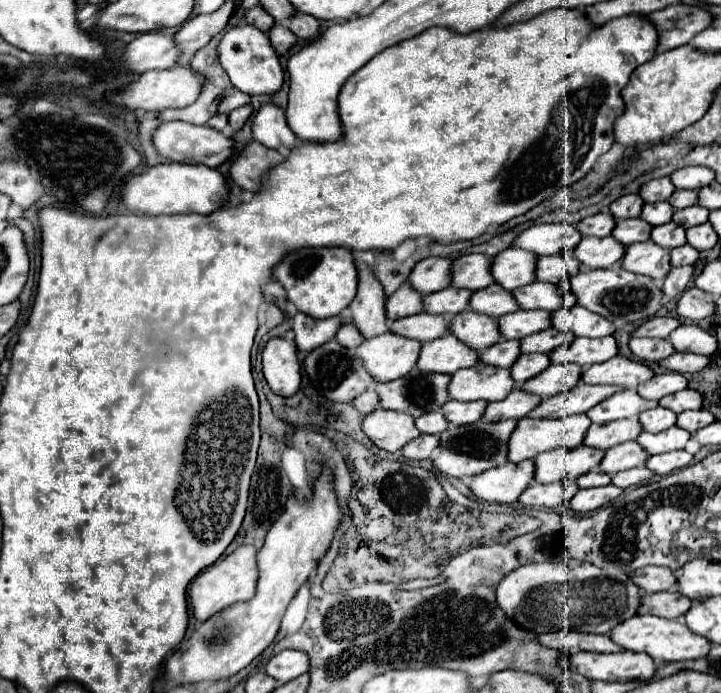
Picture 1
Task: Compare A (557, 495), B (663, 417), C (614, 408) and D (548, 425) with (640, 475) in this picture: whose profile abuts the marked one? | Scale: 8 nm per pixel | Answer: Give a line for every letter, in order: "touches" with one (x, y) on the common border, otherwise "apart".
A: apart
B: apart
C: apart
D: apart

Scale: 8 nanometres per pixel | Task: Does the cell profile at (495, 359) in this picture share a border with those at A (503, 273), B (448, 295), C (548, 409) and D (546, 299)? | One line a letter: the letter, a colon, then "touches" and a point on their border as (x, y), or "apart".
A: apart
B: apart
C: apart
D: apart

